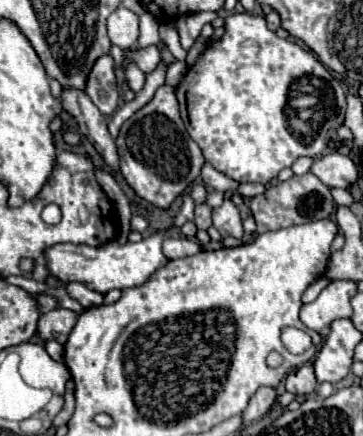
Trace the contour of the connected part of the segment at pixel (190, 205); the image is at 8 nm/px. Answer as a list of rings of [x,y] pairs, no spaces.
[[[185,193],[182,196],[182,206],[177,214],[177,216],[174,218],[174,224],[178,227],[182,227],[184,223],[187,221],[193,221],[194,220],[194,208],[195,203],[190,196],[190,194]]]

